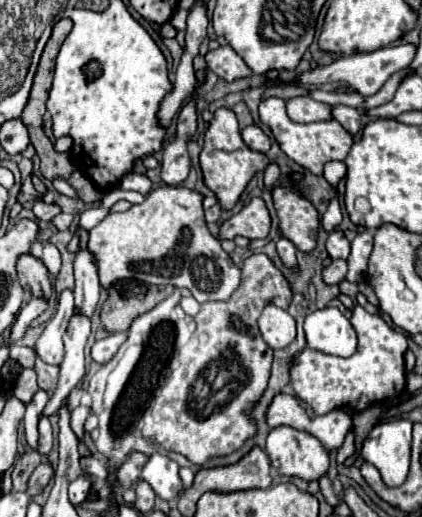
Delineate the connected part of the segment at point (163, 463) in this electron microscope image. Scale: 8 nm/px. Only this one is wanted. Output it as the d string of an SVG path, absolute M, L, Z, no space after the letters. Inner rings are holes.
M161 452L151 454L149 462L141 472L141 478L149 482L155 494L163 500L171 500L183 490L183 482L179 478L179 464Z

